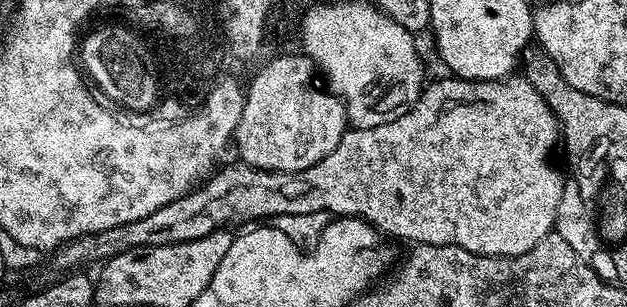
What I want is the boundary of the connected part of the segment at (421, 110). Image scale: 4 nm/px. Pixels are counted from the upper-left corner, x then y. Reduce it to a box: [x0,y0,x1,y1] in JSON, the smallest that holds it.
[53,74,564,270]

